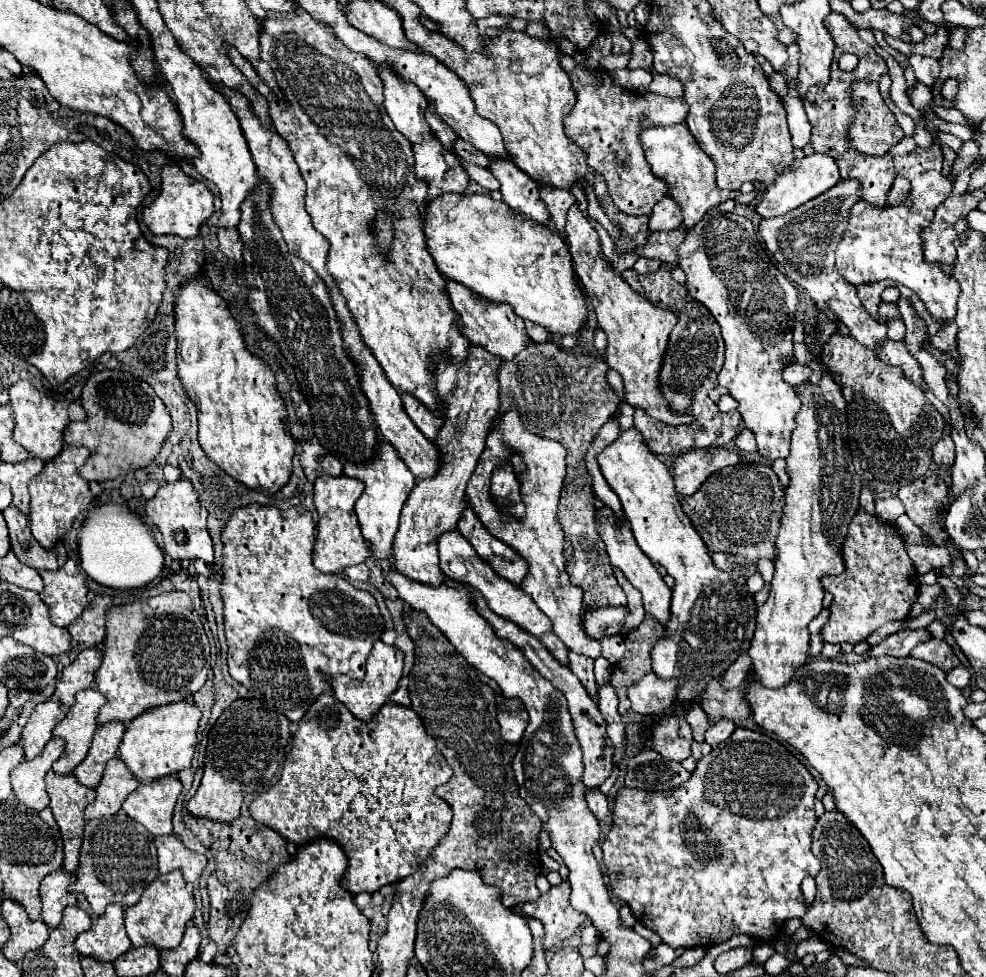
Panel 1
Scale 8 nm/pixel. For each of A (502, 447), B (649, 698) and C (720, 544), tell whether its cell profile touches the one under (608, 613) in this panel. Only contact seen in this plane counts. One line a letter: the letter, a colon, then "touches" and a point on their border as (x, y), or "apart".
A: touches (583, 628)
B: apart
C: apart

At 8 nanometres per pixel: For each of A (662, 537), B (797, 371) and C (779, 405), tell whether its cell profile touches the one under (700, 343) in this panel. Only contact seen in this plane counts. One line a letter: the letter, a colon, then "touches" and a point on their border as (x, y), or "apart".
A: touches (645, 440)
B: apart
C: touches (716, 322)

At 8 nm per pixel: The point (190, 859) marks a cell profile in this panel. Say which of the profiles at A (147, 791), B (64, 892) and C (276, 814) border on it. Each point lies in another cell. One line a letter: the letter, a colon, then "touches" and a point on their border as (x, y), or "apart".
A: touches (163, 834)
B: apart
C: apart

